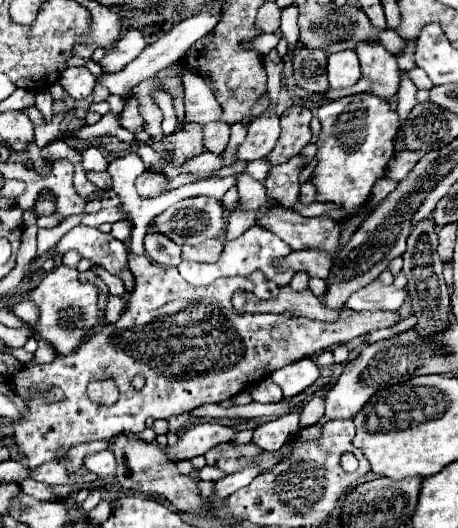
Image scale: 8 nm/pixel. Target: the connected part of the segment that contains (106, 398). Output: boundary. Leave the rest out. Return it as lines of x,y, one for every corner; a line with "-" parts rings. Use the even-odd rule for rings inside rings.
112,379
92,380
88,385
88,397
100,405
114,405
118,401
118,389

